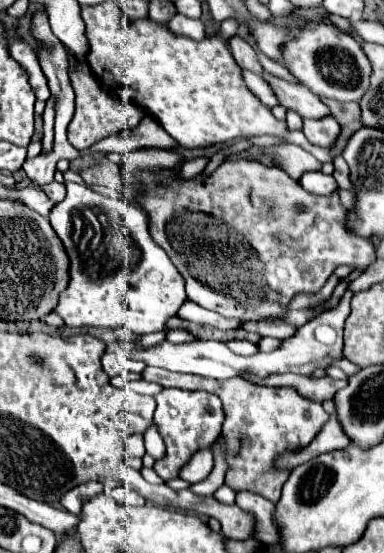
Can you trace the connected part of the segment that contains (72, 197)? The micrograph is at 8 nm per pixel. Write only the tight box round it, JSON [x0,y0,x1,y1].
[49,182,189,334]

